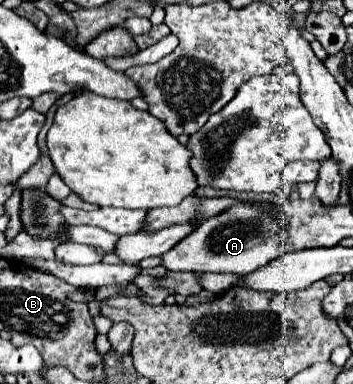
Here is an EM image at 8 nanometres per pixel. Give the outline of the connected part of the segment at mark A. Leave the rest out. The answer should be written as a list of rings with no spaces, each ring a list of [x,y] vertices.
[[[242,205],[240,209],[230,209],[228,213],[214,217],[212,221],[200,223],[188,237],[184,237],[180,243],[176,243],[170,251],[162,255],[162,265],[170,271],[212,271],[212,273],[248,275],[280,257],[284,253],[282,241],[284,241],[284,229],[280,229],[280,221],[276,221],[276,217],[268,215],[266,211],[260,211],[256,205]]]

